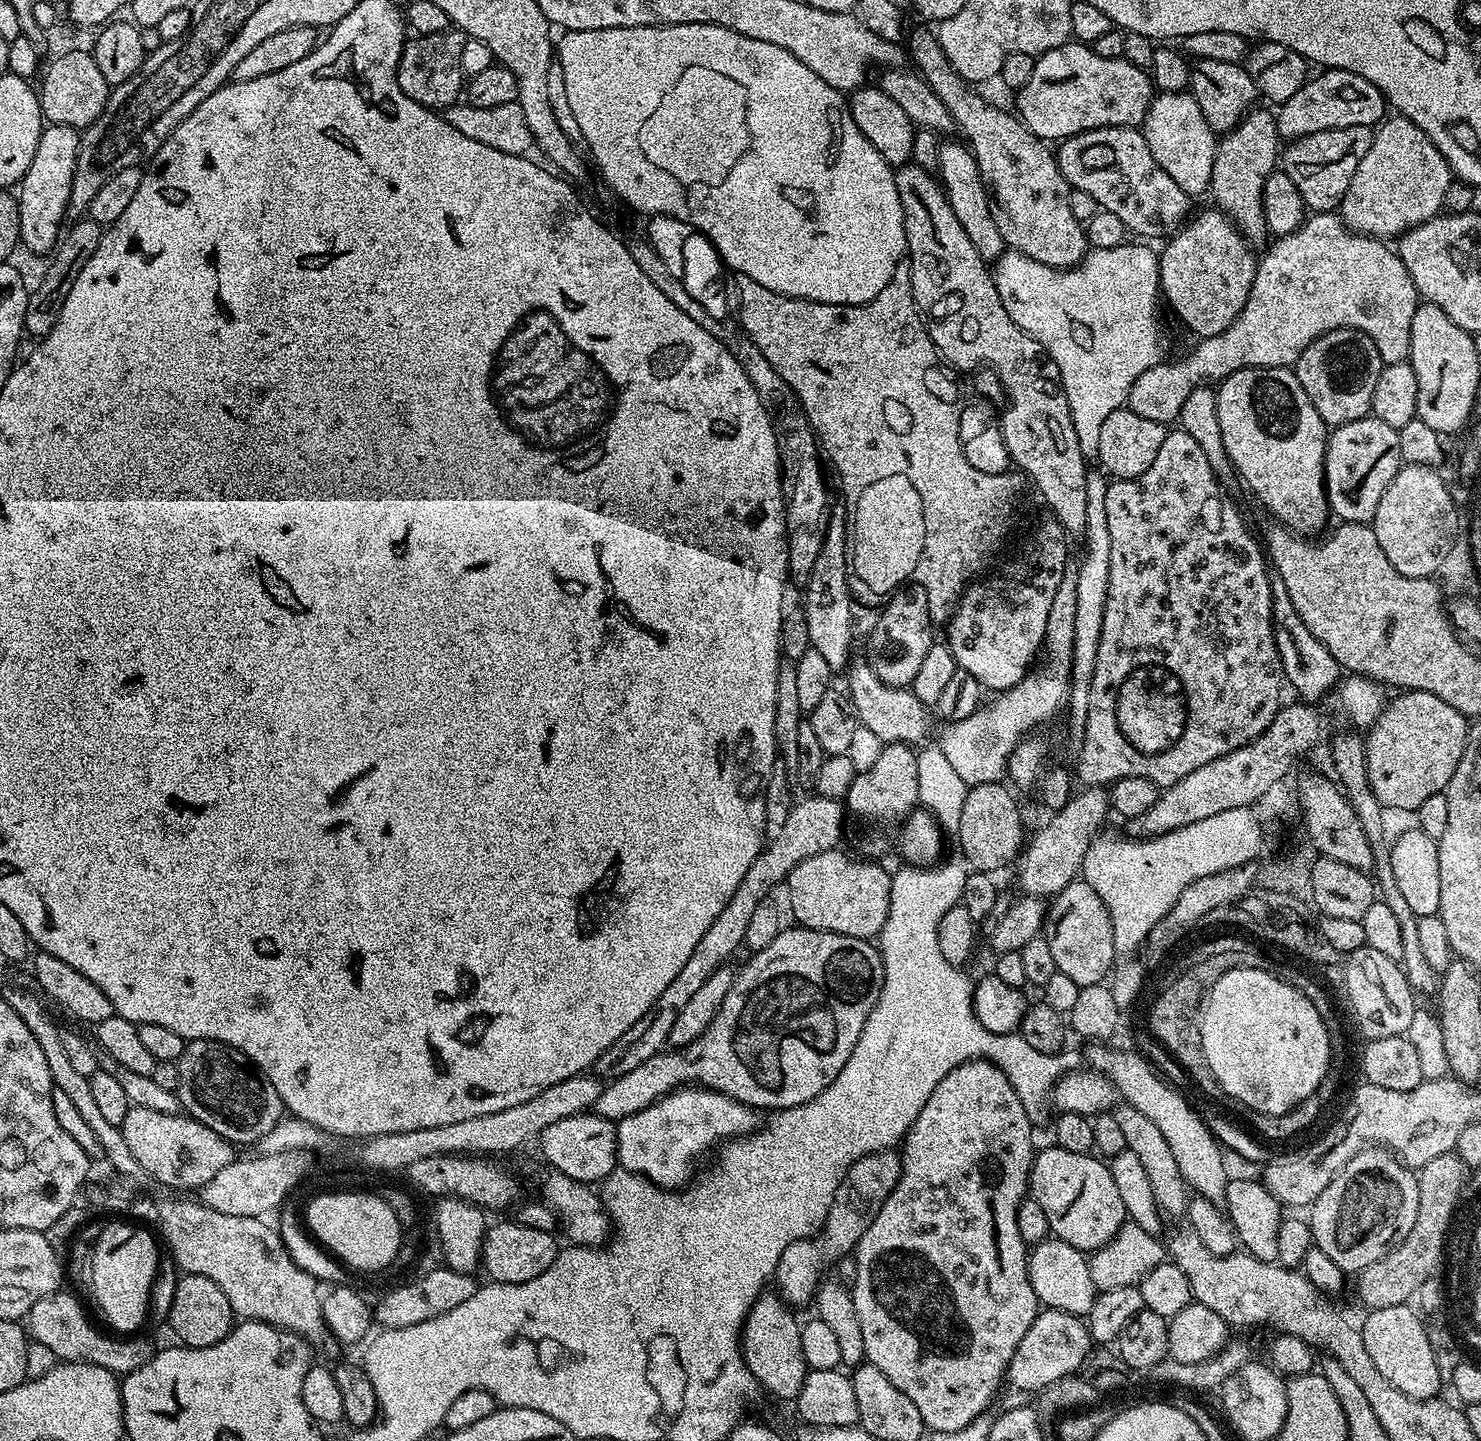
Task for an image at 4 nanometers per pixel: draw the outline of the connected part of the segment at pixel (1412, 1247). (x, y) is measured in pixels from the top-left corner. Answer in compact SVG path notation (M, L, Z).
M1418 1198L1418 1218L1414 1218L1414 1226L1410 1226L1410 1234L1401 1244L1397 1244L1392 1251L1387 1252L1378 1262L1370 1267L1362 1269L1355 1277L1356 1292L1360 1300L1365 1304L1365 1309L1385 1308L1386 1306L1398 1306L1409 1303L1417 1295L1419 1287L1427 1279L1437 1275L1436 1267L1440 1259L1444 1260L1444 1239L1450 1235L1450 1229L1442 1224L1444 1214L1438 1214L1432 1206L1432 1212L1428 1210L1430 1202Z

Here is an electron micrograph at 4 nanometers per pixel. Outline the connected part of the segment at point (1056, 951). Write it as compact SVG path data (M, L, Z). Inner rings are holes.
M1083 878L1068 883L1049 903L1044 935L1050 943L1057 971L1066 974L1080 987L1103 983L1108 977L1115 958L1113 922L1102 898Z

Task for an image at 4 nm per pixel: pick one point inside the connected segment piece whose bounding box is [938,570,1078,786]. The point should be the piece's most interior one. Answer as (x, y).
(979, 747)

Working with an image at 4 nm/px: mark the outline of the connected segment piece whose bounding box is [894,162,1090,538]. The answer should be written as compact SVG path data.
M911 162L899 165L899 167L895 169L895 174L894 186L898 186L898 202L902 202L904 229L906 230L906 242L908 243L906 256L912 265L912 293L914 294L914 302L920 310L921 317L926 321L928 337L932 339L936 351L940 353L941 357L943 357L949 365L961 364L964 368L972 368L975 364L989 364L989 366L996 371L993 372L995 379L999 380L1000 387L1004 390L1006 404L1009 404L1009 408L1006 409L1004 413L1001 411L998 416L1000 429L1002 430L1002 438L1006 442L1009 461L1011 461L1021 473L1026 474L1031 487L1033 484L1033 486L1040 491L1041 498L1048 503L1048 508L1052 511L1049 513L1064 527L1065 533L1067 533L1069 537L1083 537L1084 531L1086 530L1086 478L1090 471L1090 465L1088 465L1089 461L1082 454L1082 446L1078 446L1078 434L1074 434L1074 418L1070 418L1070 406L1066 402L1064 387L1060 384L1060 371L1058 370L1058 366L1054 366L1054 362L1050 358L1047 350L1042 347L1033 336L1023 332L1014 322L1014 318L1010 318L1010 314L1006 314L1006 306L1002 306L1002 298L998 298L998 290L996 289L996 283L992 280L989 265L980 257L978 250L974 250L974 242L970 242L966 230L962 230L962 222L958 222L958 217L954 214L954 210L950 210L950 202L946 198L944 189L937 180L937 177L933 175L929 169Z

